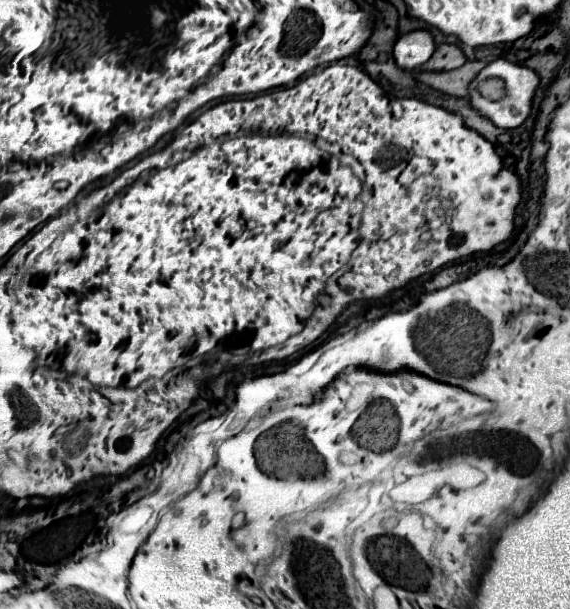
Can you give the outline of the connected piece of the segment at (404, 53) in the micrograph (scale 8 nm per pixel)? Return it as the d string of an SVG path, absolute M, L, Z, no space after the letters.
M413 30L403 34L395 44L395 62L403 70L421 66L433 54L435 43L429 30Z

